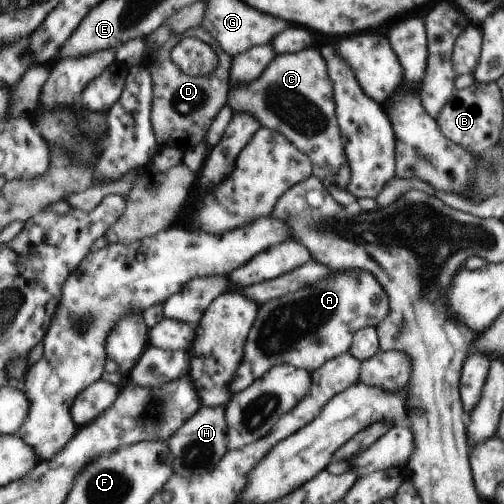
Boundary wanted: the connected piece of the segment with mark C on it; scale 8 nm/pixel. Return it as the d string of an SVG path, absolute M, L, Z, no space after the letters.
M316 48L300 50L296 54L276 56L276 60L270 62L265 68L266 72L260 75L250 85L237 85L230 87L230 97L227 105L232 107L233 112L250 112L254 114L262 127L268 127L273 131L283 134L298 150L301 150L313 164L313 175L321 180L321 183L341 205L346 208L355 208L356 200L349 191L351 170L345 155L343 136L335 113L335 98L333 84L328 78L326 64Z

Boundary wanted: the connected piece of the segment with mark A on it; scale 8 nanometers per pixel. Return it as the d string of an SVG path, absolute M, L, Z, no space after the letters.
M349 269L341 273L332 273L325 279L318 279L309 287L299 288L269 303L259 306L258 314L252 323L243 350L243 359L236 371L229 391L231 396L251 386L256 379L264 376L273 366L292 365L307 370L309 373L320 368L326 360L348 352L354 335L364 327L378 326L388 316L388 296L382 292L382 286L370 272Z

